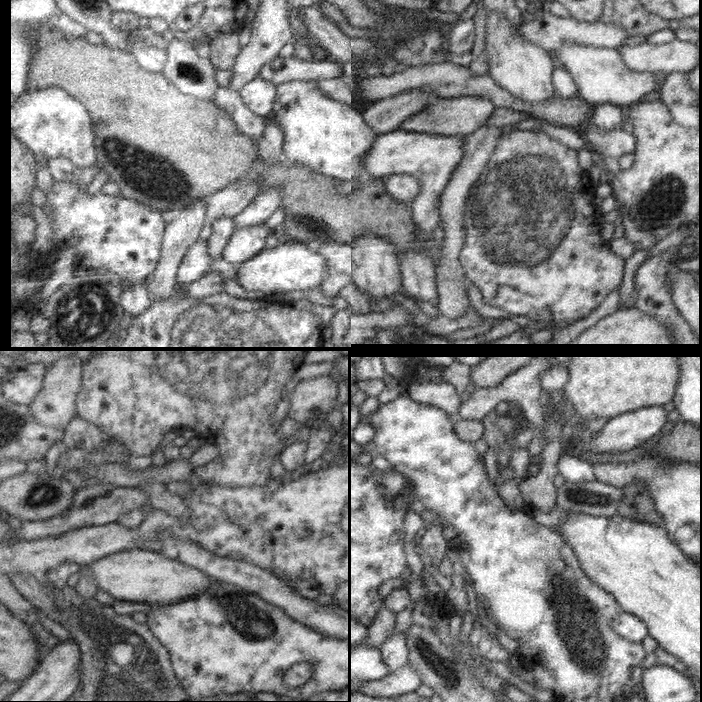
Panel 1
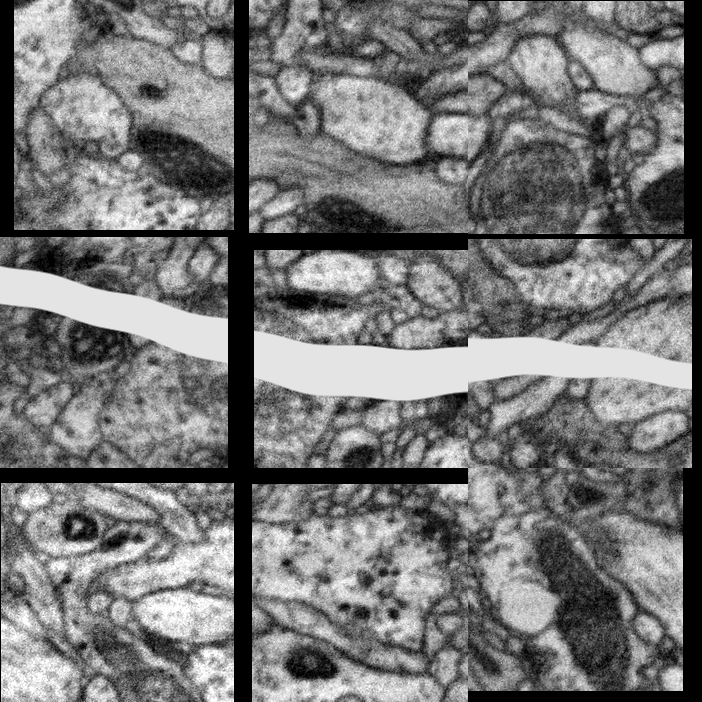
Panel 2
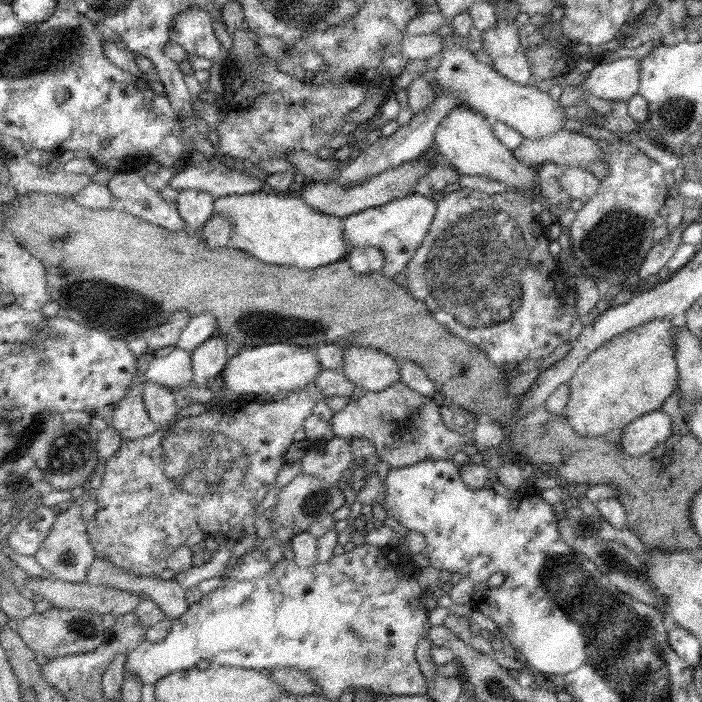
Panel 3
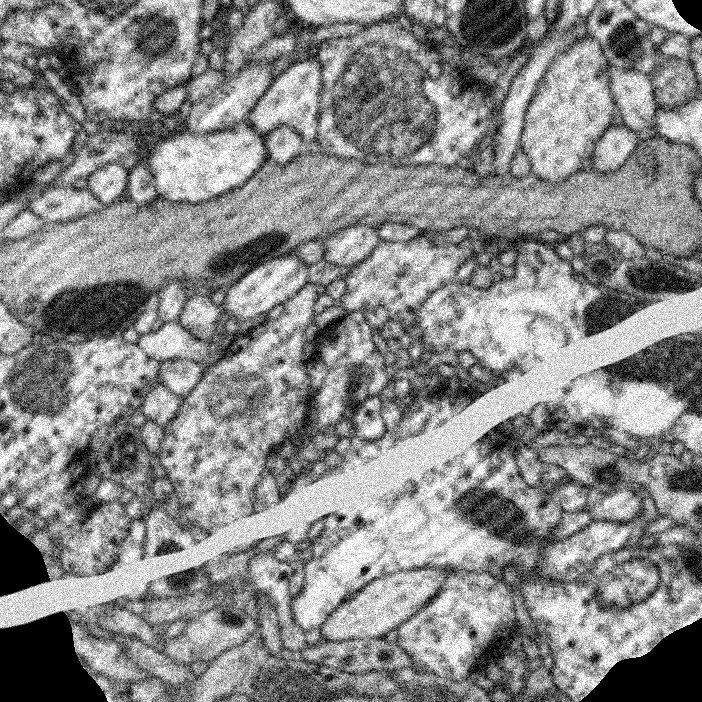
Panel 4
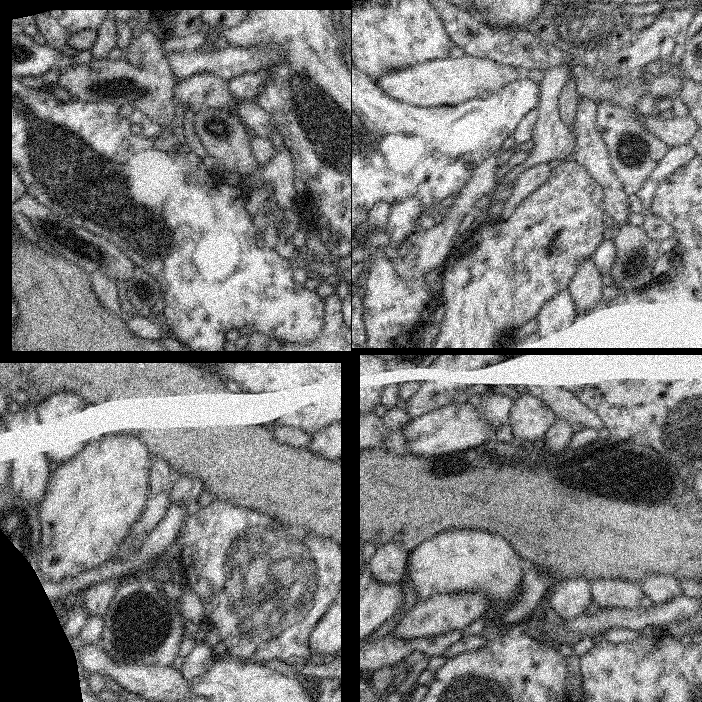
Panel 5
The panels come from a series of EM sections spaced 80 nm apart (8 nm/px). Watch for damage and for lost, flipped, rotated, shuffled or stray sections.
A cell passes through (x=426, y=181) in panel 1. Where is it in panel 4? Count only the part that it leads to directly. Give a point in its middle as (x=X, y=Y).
(x=293, y=99)

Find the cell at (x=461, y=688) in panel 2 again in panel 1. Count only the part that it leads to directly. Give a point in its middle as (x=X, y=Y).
(x=405, y=681)

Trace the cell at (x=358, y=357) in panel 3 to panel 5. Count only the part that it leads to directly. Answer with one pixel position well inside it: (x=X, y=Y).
(x=366, y=430)

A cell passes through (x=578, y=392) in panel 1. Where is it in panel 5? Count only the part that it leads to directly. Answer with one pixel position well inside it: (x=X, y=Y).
(x=91, y=501)

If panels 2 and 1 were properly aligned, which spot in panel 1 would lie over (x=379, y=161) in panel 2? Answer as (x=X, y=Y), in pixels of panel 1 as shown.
(x=346, y=178)

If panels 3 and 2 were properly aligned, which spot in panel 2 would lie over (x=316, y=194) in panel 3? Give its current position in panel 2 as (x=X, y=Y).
(x=419, y=86)

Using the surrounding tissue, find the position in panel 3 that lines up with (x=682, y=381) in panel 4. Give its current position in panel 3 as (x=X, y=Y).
(x=600, y=637)

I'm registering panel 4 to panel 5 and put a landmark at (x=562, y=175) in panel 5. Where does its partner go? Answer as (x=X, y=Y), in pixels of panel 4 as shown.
(x=232, y=515)

